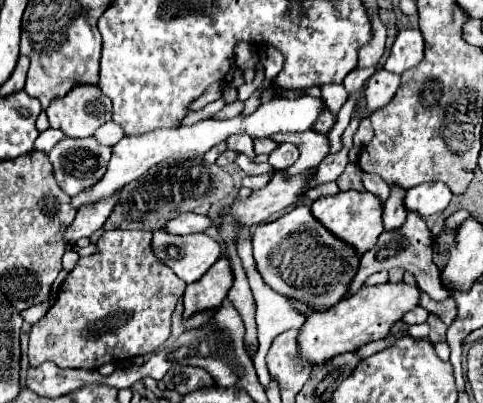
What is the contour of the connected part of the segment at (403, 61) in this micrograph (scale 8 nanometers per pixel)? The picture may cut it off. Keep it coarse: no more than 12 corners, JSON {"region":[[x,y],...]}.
{"region":[[416,29],[400,31],[384,69],[402,75],[424,57]]}

